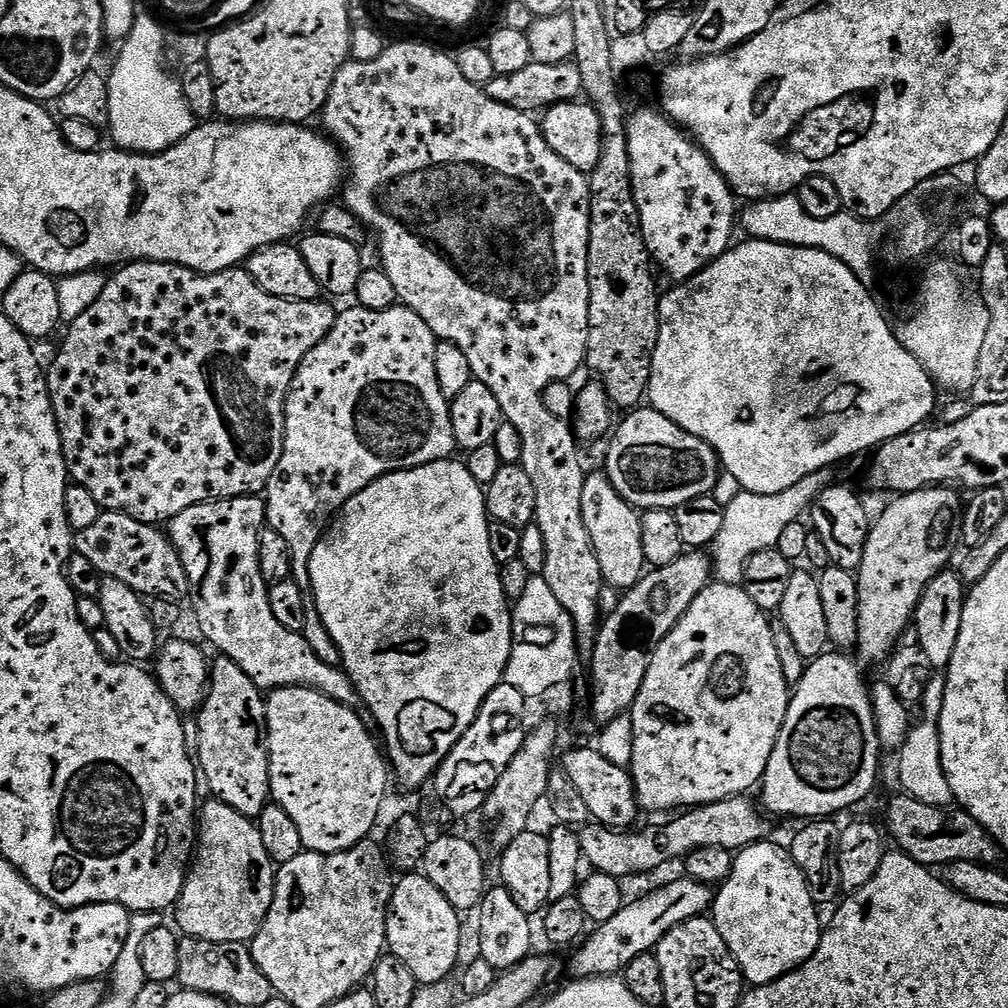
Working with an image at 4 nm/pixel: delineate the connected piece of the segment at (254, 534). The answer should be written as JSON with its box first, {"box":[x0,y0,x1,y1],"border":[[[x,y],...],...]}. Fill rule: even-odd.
{"box":[166,495,361,710],"border":[[[259,495],[190,506],[190,510],[182,510],[182,514],[168,521],[166,531],[182,558],[182,566],[188,575],[189,585],[194,589],[194,596],[196,592],[196,616],[200,619],[200,632],[220,651],[217,653],[221,657],[242,666],[246,675],[262,690],[313,688],[353,710],[361,707],[360,694],[343,667],[322,662],[303,634],[286,630],[286,626],[274,618],[268,593],[270,585],[260,569],[260,540],[266,531],[266,504]]]}

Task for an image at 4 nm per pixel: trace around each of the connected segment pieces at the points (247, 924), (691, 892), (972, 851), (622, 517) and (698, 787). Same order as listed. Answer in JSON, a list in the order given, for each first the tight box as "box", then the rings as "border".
[{"box":[174,798,278,944],"border":[[[212,798],[209,801],[198,812],[198,847],[190,865],[188,881],[184,884],[184,892],[174,908],[174,913],[180,919],[178,928],[185,937],[194,940],[248,944],[260,933],[274,902],[278,866],[270,858],[270,854],[266,854],[260,829],[249,817],[238,814],[238,810],[226,806],[221,800]]]},{"box":[572,878,714,980],"border":[[[691,878],[672,880],[665,888],[644,896],[641,900],[625,903],[620,913],[610,922],[599,925],[575,949],[572,956],[573,977],[582,980],[593,978],[612,978],[623,973],[634,958],[652,952],[667,932],[674,930],[678,925],[685,924],[687,920],[694,920],[705,915],[704,912],[713,907],[714,888],[711,884],[703,884]]]},{"box":[888,794,1002,866],"border":[[[899,794],[888,804],[888,824],[892,827],[892,836],[896,839],[895,847],[905,852],[912,860],[925,866],[943,864],[949,866],[956,862],[972,862],[987,866],[995,865],[995,860],[1002,855],[999,844],[993,840],[980,823],[966,811],[957,811],[956,828],[947,816],[944,808],[926,805],[918,798]]]},{"box":[582,471,646,590],"border":[[[589,471],[582,486],[582,516],[586,530],[592,539],[594,550],[598,554],[598,566],[602,566],[605,585],[612,584],[619,590],[627,590],[646,574],[644,558],[644,531],[640,521],[641,513],[610,482],[603,471]]]},{"box":[630,583,790,812],"border":[[[709,583],[704,592],[688,607],[686,614],[674,626],[674,630],[658,646],[652,659],[650,670],[644,679],[644,688],[638,694],[635,704],[630,709],[633,722],[633,760],[630,765],[632,782],[636,786],[636,796],[641,809],[648,812],[672,812],[699,808],[701,804],[713,804],[726,800],[731,796],[743,796],[751,793],[752,787],[759,785],[764,779],[764,772],[788,717],[788,701],[790,684],[784,677],[784,664],[780,661],[780,648],[776,645],[776,636],[768,625],[769,617],[764,609],[754,603],[750,594],[743,587],[735,584]]]}]

